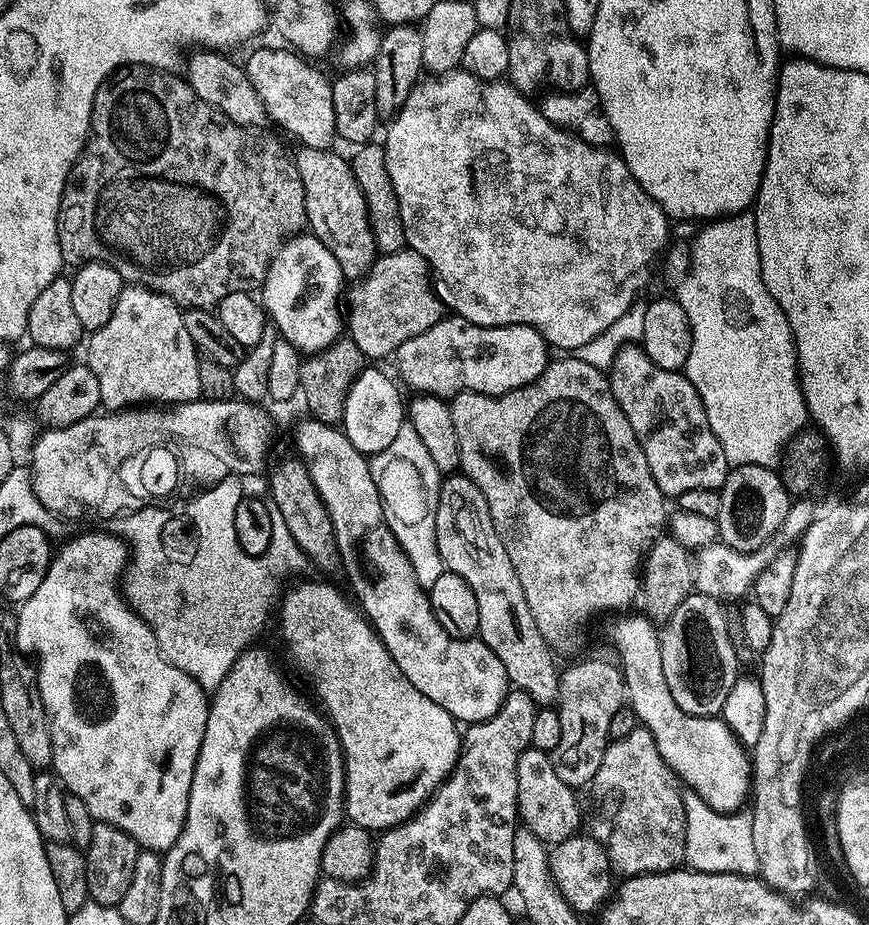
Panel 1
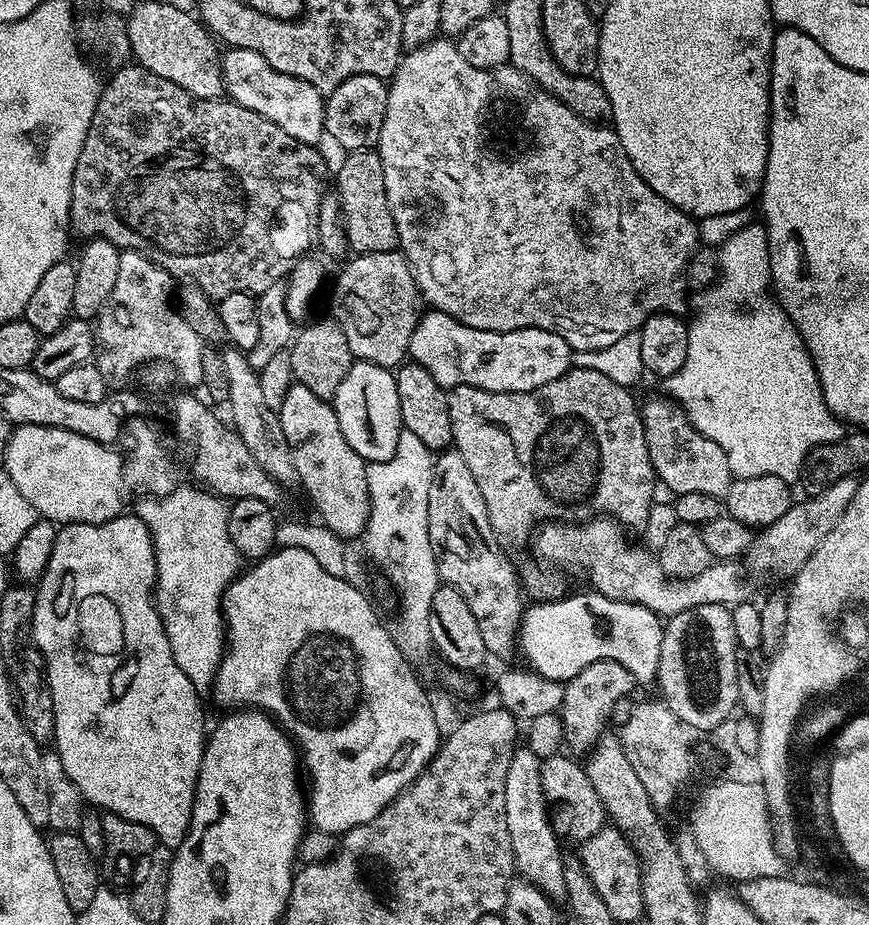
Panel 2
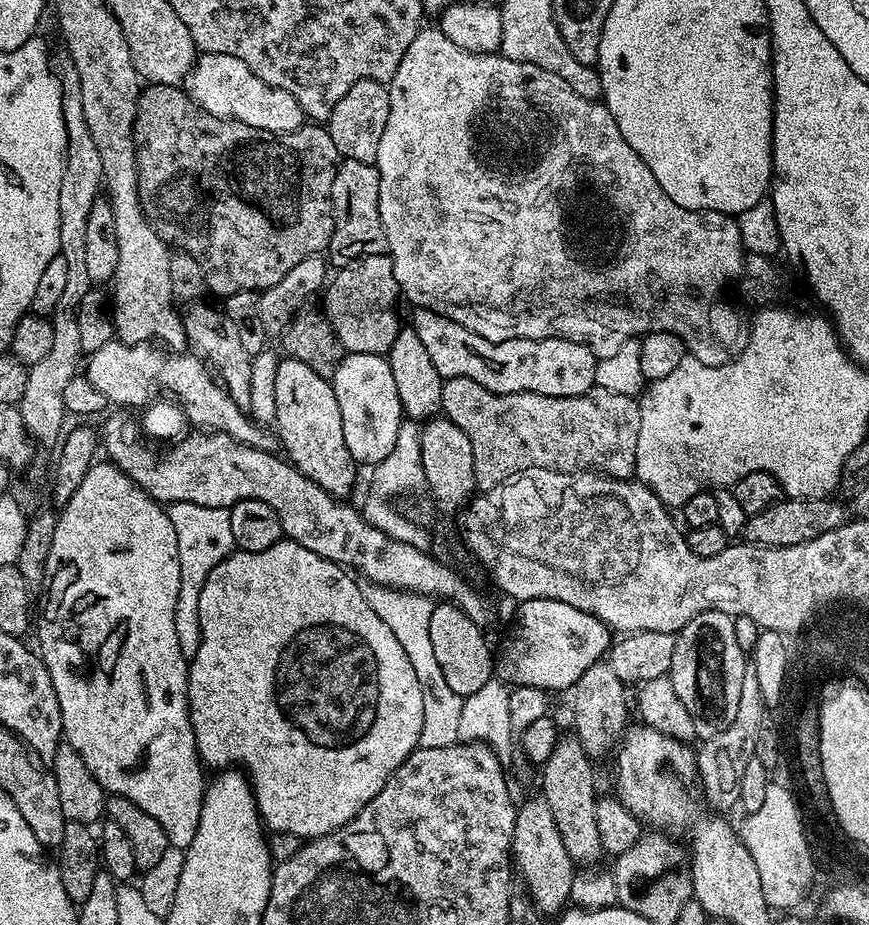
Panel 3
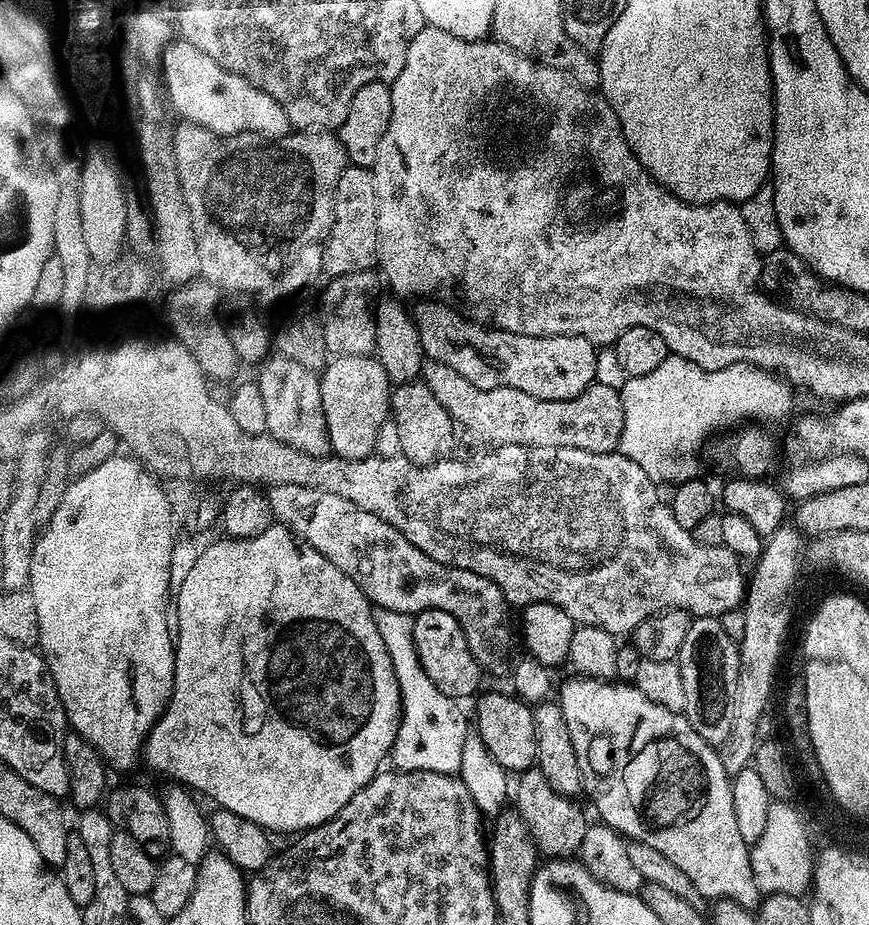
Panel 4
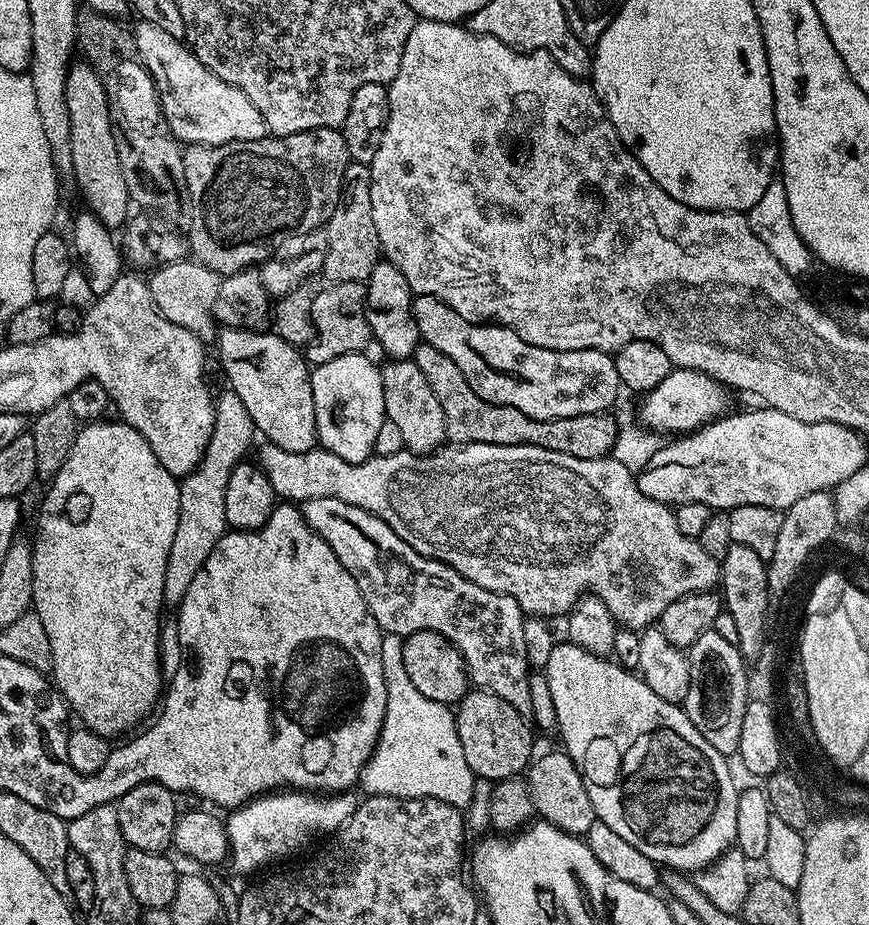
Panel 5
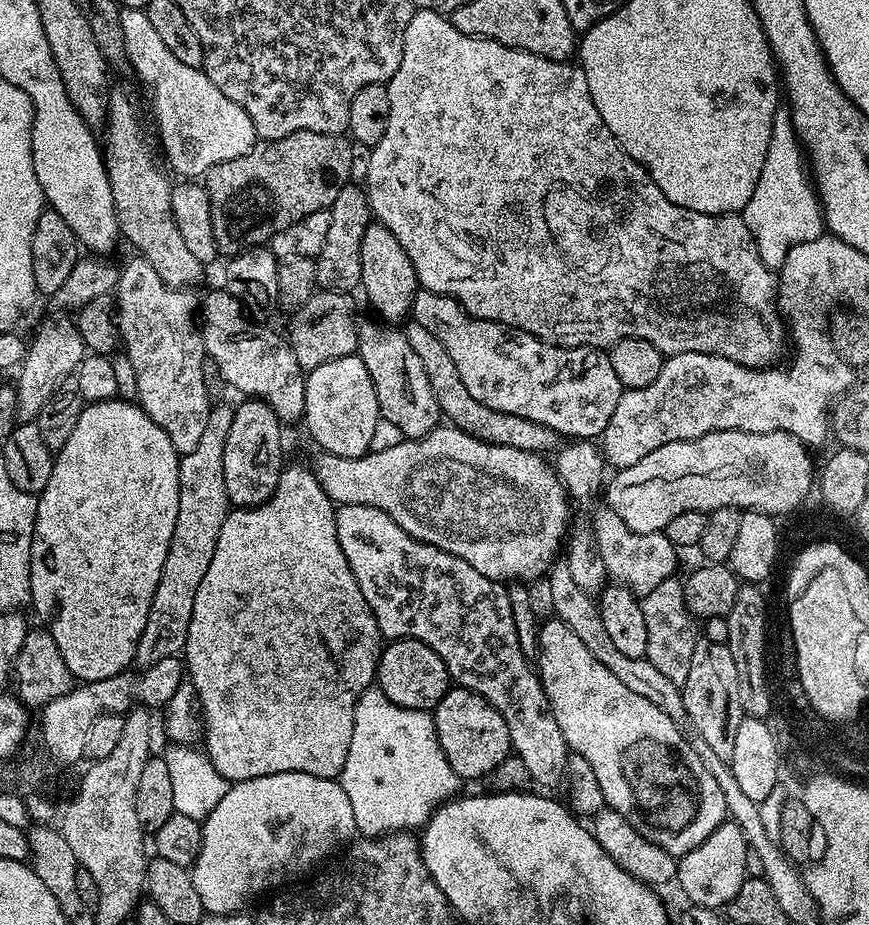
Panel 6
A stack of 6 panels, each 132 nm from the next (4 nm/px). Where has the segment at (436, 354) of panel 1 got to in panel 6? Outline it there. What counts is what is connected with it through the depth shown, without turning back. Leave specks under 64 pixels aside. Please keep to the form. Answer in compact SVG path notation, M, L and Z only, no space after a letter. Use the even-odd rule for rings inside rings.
M427 290L417 291L410 316L426 326L426 330L430 330L430 334L446 346L446 354L454 360L462 386L466 386L478 402L499 412L518 414L530 422L550 426L564 438L596 438L606 430L622 391L607 351L587 346L559 348L556 344L547 344L520 328L509 328L493 320L479 320L477 316L471 316L454 297Z

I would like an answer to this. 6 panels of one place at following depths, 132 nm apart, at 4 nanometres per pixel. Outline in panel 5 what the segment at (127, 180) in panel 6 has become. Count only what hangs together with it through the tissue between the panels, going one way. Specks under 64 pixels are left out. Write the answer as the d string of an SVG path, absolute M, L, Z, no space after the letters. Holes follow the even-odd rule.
M192 258L153 267L147 277L150 298L154 298L156 309L166 318L170 318L170 322L190 330L190 334L194 334L202 342L215 341L218 336L218 324L212 311L218 298L220 281L221 277L214 270L196 263Z

